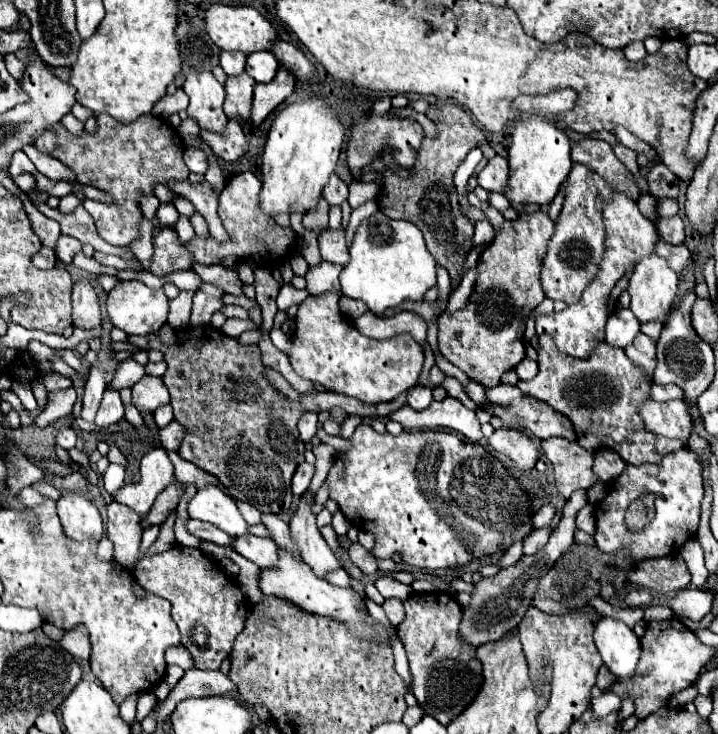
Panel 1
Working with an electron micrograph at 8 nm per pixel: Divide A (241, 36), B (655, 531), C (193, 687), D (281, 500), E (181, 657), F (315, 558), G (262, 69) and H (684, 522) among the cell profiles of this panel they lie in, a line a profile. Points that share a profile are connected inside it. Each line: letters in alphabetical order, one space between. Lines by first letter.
A
B H
C
D
E
F
G

